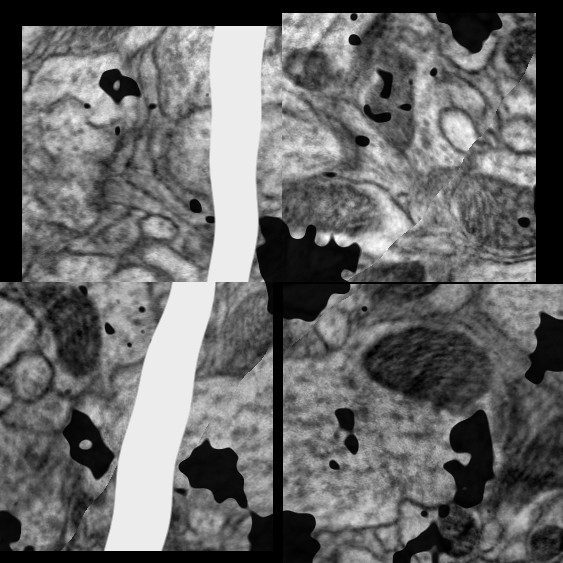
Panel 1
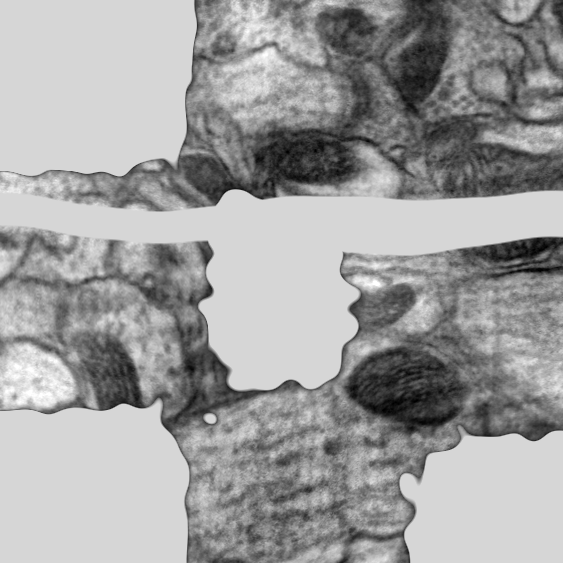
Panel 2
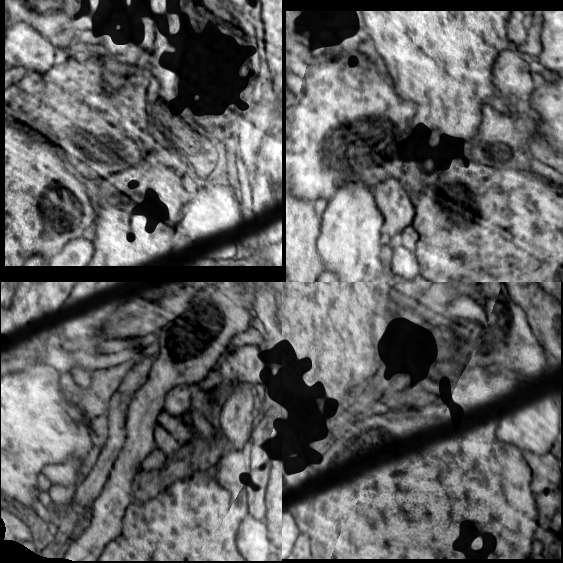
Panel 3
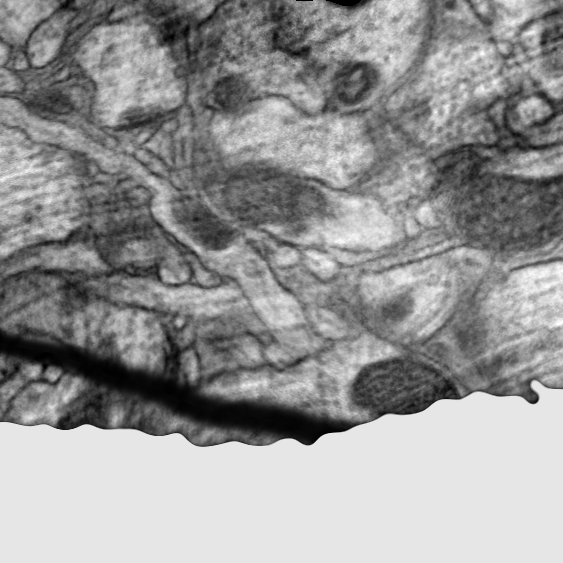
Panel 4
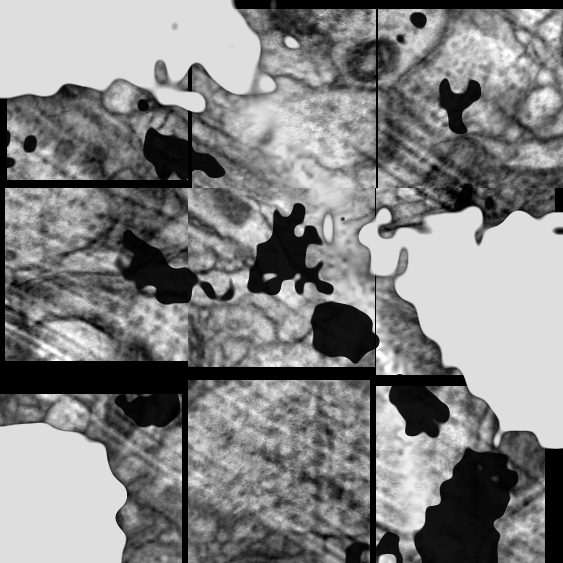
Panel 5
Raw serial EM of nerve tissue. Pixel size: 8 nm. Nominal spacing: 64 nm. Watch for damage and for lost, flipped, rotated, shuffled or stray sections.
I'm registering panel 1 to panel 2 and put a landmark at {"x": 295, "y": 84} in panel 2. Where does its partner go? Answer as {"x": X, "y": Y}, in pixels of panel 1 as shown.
{"x": 287, "y": 129}

